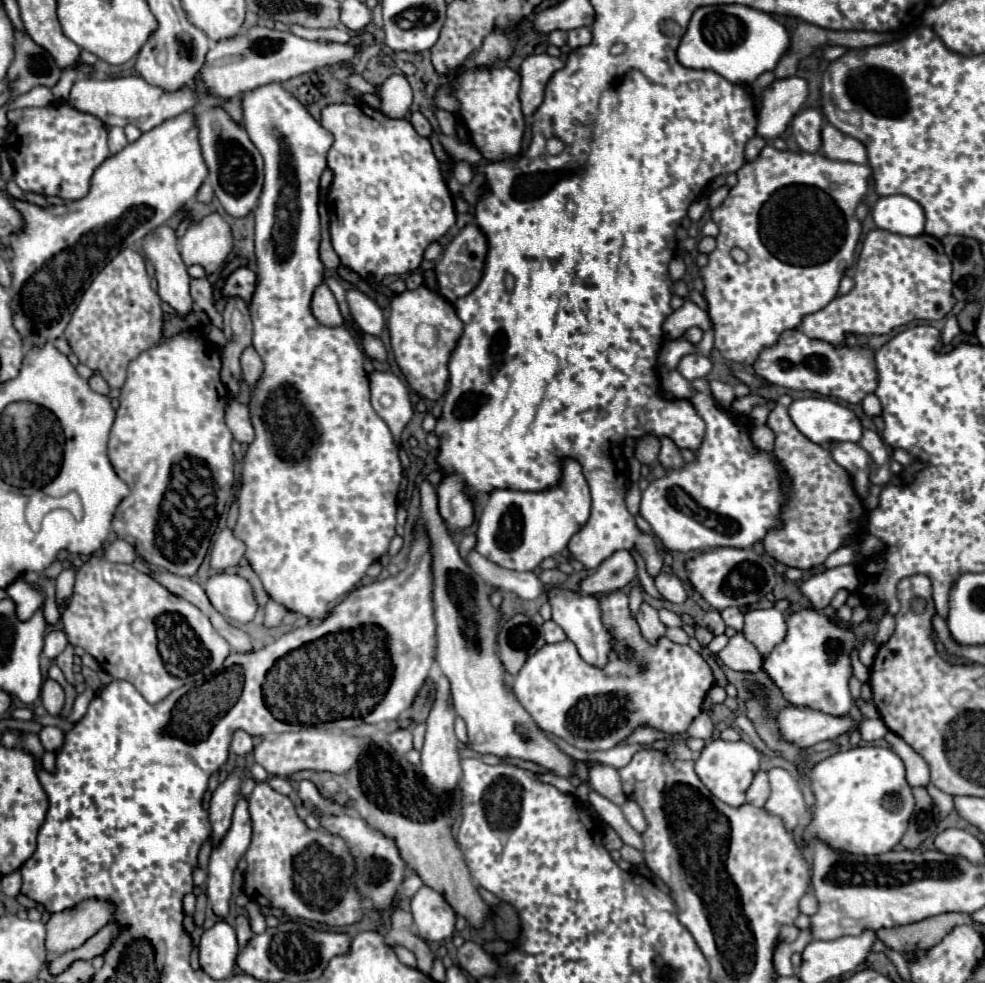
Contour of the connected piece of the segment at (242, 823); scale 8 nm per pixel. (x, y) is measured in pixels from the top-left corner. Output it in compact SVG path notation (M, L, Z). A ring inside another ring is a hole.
M239 799L239 803L235 805L235 813L233 813L233 823L229 827L229 831L225 833L225 837L213 847L211 851L211 859L209 859L209 867L207 867L207 885L205 885L205 893L207 893L207 905L211 907L211 911L225 919L229 915L229 903L231 903L231 883L233 883L233 871L237 867L237 861L243 857L245 849L251 843L251 819L249 819L249 811L247 811L247 801Z

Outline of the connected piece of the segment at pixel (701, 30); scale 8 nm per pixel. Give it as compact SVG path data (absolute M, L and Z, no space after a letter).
M717 5L717 7L699 7L695 9L689 27L677 47L677 61L689 69L711 69L723 75L731 83L751 85L761 73L773 71L781 55L789 49L789 33L777 23L769 13L745 7L745 5Z

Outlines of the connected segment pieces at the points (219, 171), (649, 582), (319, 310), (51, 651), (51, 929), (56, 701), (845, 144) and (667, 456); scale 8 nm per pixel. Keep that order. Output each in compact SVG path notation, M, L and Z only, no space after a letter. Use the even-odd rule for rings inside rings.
M197 89L197 97L199 101L193 107L193 113L197 113L199 143L203 149L205 163L209 167L207 181L229 215L245 217L249 211L257 207L257 199L263 187L263 159L257 147L249 141L245 127L233 123L231 117L219 107L223 99L203 95L199 89Z
M632 549L630 552L637 563L637 575L643 590L652 597L655 597L657 599L663 599L663 597L660 595L660 593L657 591L655 587L654 579L646 571L646 565L641 555L634 549Z
M321 283L315 293L313 293L313 301L311 301L311 311L315 315L315 319L327 327L337 327L343 325L343 317L339 313L337 301L333 297L333 293L329 291L329 287L325 283Z
M51 631L47 637L45 637L45 647L43 647L43 655L53 661L67 645L67 637L63 631Z
M85 899L73 909L53 913L47 921L47 949L61 955L81 947L89 937L93 937L111 921L113 913L113 903L103 899Z
M47 679L43 683L43 691L41 691L41 701L43 701L43 707L49 715L57 717L63 709L63 703L65 703L65 695L63 695L63 687L53 681L53 679Z
M825 123L821 129L821 149L825 157L835 161L851 161L851 163L867 163L867 153L861 141L841 133L833 125Z
M661 439L661 451L659 451L659 463L665 469L681 469L685 467L685 461L679 453L679 449L675 447L675 443L671 439Z

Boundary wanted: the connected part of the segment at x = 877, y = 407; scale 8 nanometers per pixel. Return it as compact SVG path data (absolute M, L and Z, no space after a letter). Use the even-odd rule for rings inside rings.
M873 393L863 399L861 407L863 407L863 413L865 413L869 419L875 419L875 417L881 415L881 403L877 401L877 397L875 397Z

